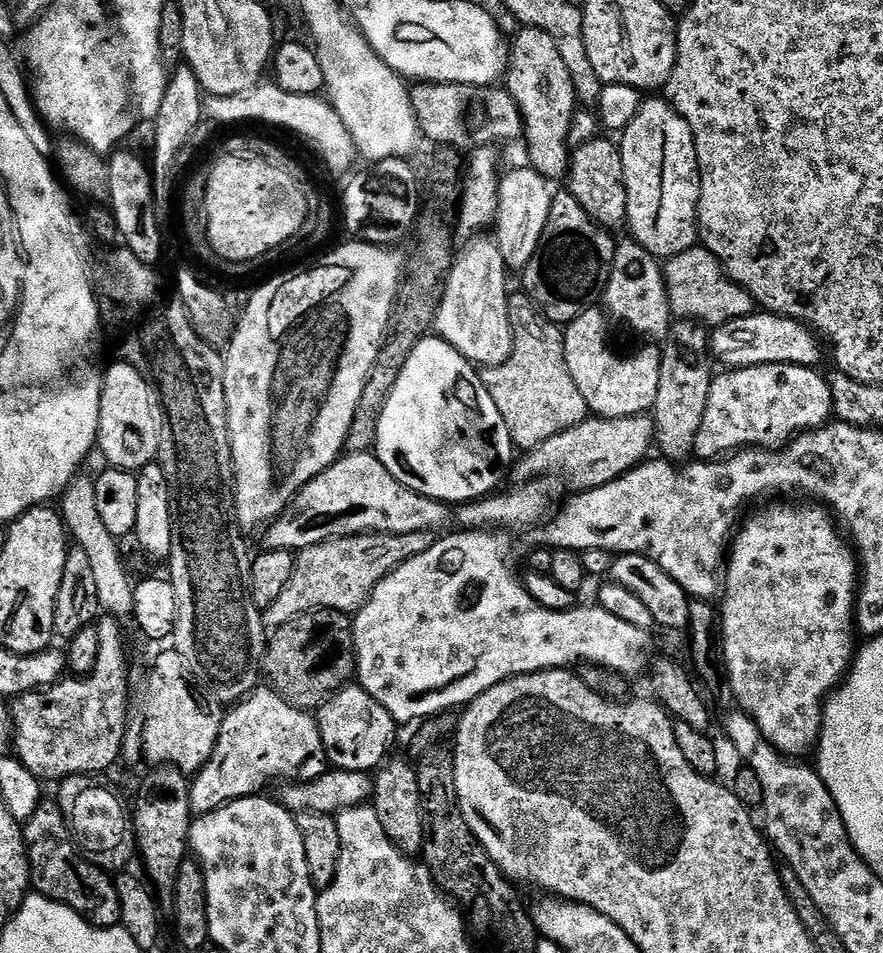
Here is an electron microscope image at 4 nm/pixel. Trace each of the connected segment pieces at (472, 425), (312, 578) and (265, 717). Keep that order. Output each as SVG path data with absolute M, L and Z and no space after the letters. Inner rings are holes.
M428 334L424 339L419 340L417 345L414 346L413 352L406 360L406 364L402 366L400 377L397 384L393 386L392 393L389 400L386 402L385 409L382 410L381 421L378 422L376 443L374 453L382 464L386 466L386 470L390 472L398 480L400 484L404 484L409 493L416 493L418 496L425 496L435 502L445 500L445 505L450 504L463 504L467 505L469 502L480 501L482 499L491 497L496 487L503 482L508 476L508 467L512 464L512 452L514 453L514 445L512 442L510 430L507 428L506 419L496 405L492 389L486 383L485 377L480 377L481 369L470 360L467 362L460 362L460 366L452 366L448 364L446 358L446 345L448 342L441 339L439 335ZM436 374L444 374L446 380L432 380Z
M370 534L328 539L318 545L312 545L309 548L297 551L294 556L296 565L286 590L282 590L282 594L278 594L276 601L268 605L266 609L267 623L272 626L279 626L290 622L296 616L302 615L303 612L314 612L321 608L329 608L330 610L338 610L349 614L359 612L366 601L372 597L374 589L400 565L400 556L396 556L398 562L390 560L390 562L384 562L384 564L376 564L376 562L368 564L368 562L364 562L364 554L366 554L366 560L368 560Z
M268 686L257 687L239 703L237 708L227 709L215 752L191 781L193 813L211 812L230 800L253 795L252 780L311 782L329 771L328 751L311 711L289 704Z

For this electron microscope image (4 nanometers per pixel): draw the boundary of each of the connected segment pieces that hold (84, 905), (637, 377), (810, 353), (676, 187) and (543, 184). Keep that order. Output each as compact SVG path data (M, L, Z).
M45 799L38 806L38 810L23 825L24 847L30 869L30 881L37 893L48 896L60 904L70 906L80 916L84 916L94 927L112 928L121 923L120 904L115 879L104 869L96 864L91 864L87 856L76 847L76 841L72 839L72 833L68 831L68 820L64 817L59 803L55 799Z
M593 306L563 329L569 370L587 393L588 407L595 415L622 418L651 413L656 407L662 379L660 352L656 348L644 348L633 356L619 356L608 341L607 318L603 307Z
M757 310L737 320L729 320L721 323L717 332L713 331L710 336L710 352L716 355L724 363L725 369L748 368L751 364L804 364L808 368L816 368L824 352L816 341L817 333L803 319L780 315L778 312Z
M648 99L626 128L627 214L633 239L660 258L671 258L697 245L703 173L693 130L667 99Z
M524 166L517 172L503 177L501 185L501 209L498 217L500 236L498 243L509 269L524 268L542 248L544 231L552 218L553 185L536 168Z

